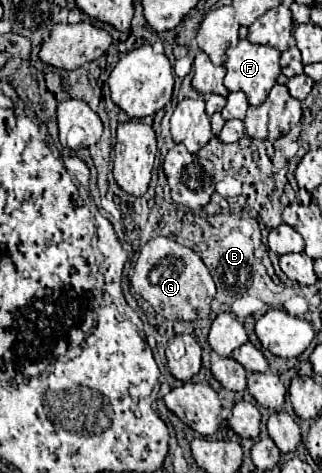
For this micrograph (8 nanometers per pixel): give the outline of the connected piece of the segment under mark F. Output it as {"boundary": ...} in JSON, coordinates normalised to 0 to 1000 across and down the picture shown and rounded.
{"boundary":[[[742,85],[730,101],[711,101],[705,110],[705,131],[699,131],[705,156],[699,156],[699,186],[711,195],[761,195],[773,224],[798,224],[823,216],[823,203],[860,173],[873,144],[866,144],[866,110],[842,97],[811,97],[811,93],[780,93],[773,85]]]}

